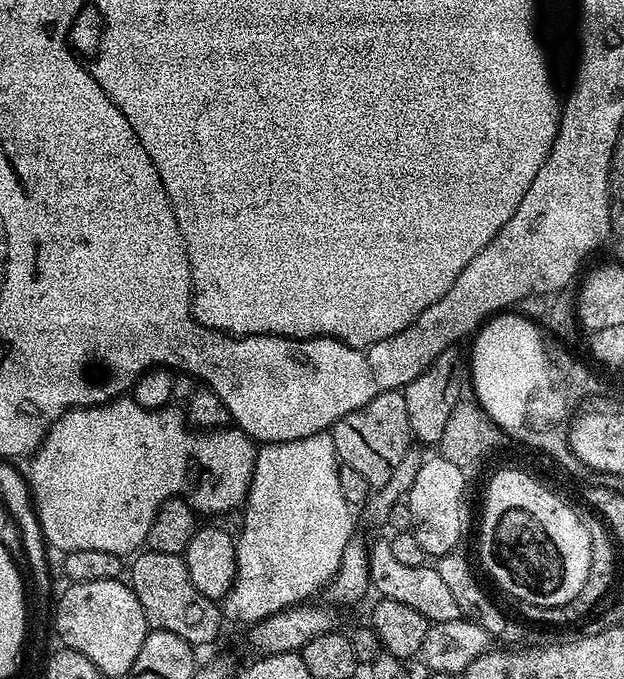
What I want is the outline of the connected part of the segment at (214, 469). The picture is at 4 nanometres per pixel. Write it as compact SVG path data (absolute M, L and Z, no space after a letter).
M117 398L108 401L107 404L96 404L93 408L70 408L48 427L44 441L27 461L29 464L28 472L26 471L26 481L31 491L31 500L35 505L36 517L40 520L41 534L53 549L56 547L60 554L67 554L74 550L106 550L106 554L114 554L124 558L145 547L150 522L156 517L156 512L165 500L171 500L173 497L183 498L200 514L204 514L204 512L228 512L231 508L236 507L239 509L247 501L248 487L252 481L252 471L256 465L257 445L245 432L240 431L235 426L211 430L193 430L186 423L185 413L181 409L179 412L178 409L180 408L176 406L143 408L138 406L138 402L134 402L130 398Z

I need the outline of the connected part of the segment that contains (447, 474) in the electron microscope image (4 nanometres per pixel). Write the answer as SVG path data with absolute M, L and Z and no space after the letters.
M439 454L421 459L418 474L410 486L406 501L410 508L411 531L414 538L422 545L425 557L439 558L447 552L457 551L460 535L466 532L462 522L462 506L466 503L464 496L465 469L454 462L448 462Z

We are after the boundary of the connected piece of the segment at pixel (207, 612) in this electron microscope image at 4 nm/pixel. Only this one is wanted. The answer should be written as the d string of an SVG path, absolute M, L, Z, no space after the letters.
M144 550L133 555L131 560L130 587L142 606L142 614L146 614L149 629L178 634L178 638L193 646L212 644L219 638L221 605L206 598L206 594L202 594L202 590L198 590L198 586L190 582L190 574L184 565L183 555L158 554Z

